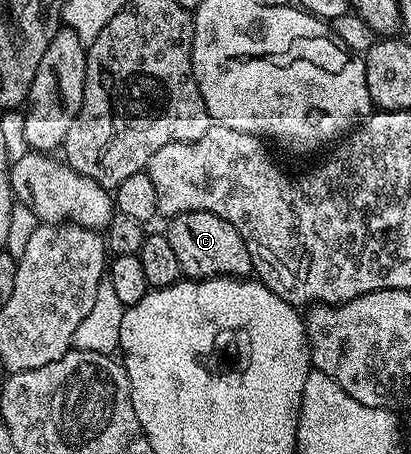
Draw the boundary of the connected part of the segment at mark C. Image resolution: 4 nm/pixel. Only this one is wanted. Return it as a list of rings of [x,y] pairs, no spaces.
[[[180,212],[167,221],[166,235],[178,257],[181,273],[190,280],[210,280],[214,276],[248,278],[253,275],[250,250],[242,242],[242,234],[218,214],[209,212]]]

